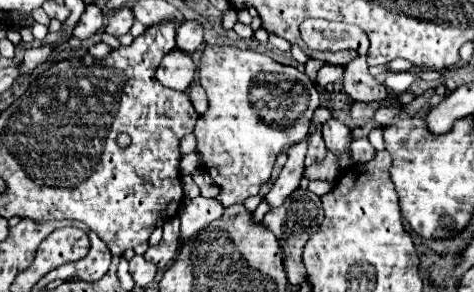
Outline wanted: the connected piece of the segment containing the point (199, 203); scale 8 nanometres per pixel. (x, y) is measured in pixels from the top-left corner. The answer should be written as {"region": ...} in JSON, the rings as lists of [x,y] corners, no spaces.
{"region":[[[195,197],[195,199],[185,199],[183,207],[179,209],[181,217],[181,241],[187,241],[191,235],[195,235],[199,229],[207,227],[215,219],[223,215],[223,205],[217,199],[205,199],[205,197]]]}

